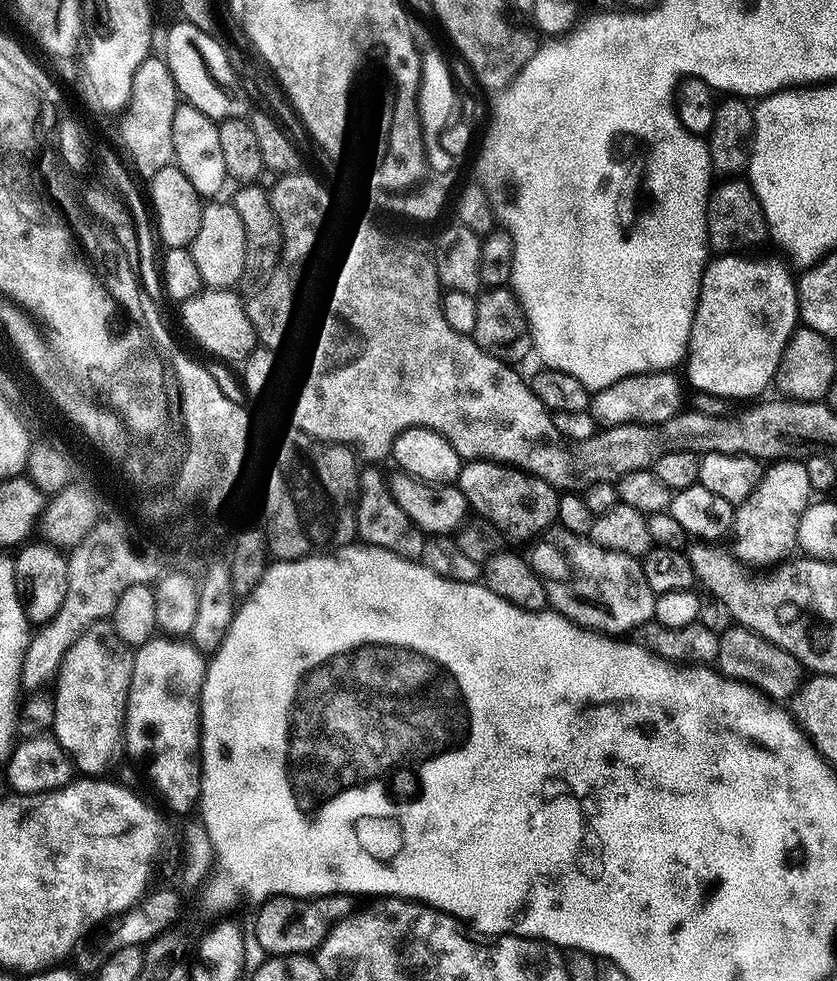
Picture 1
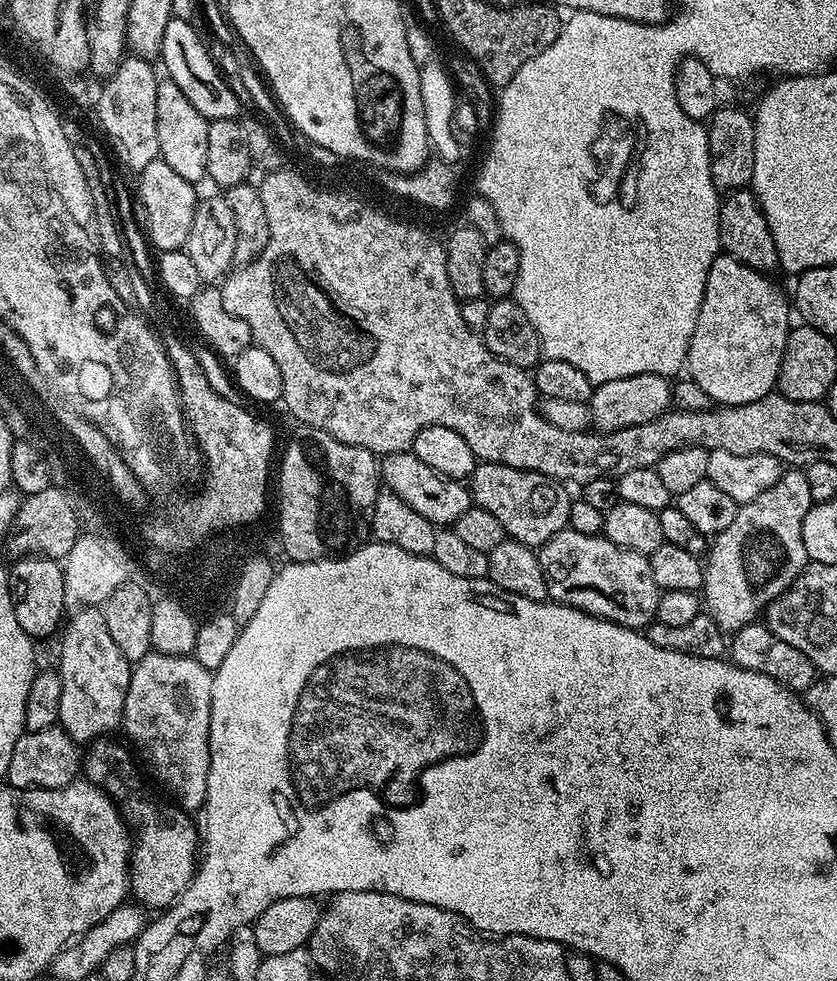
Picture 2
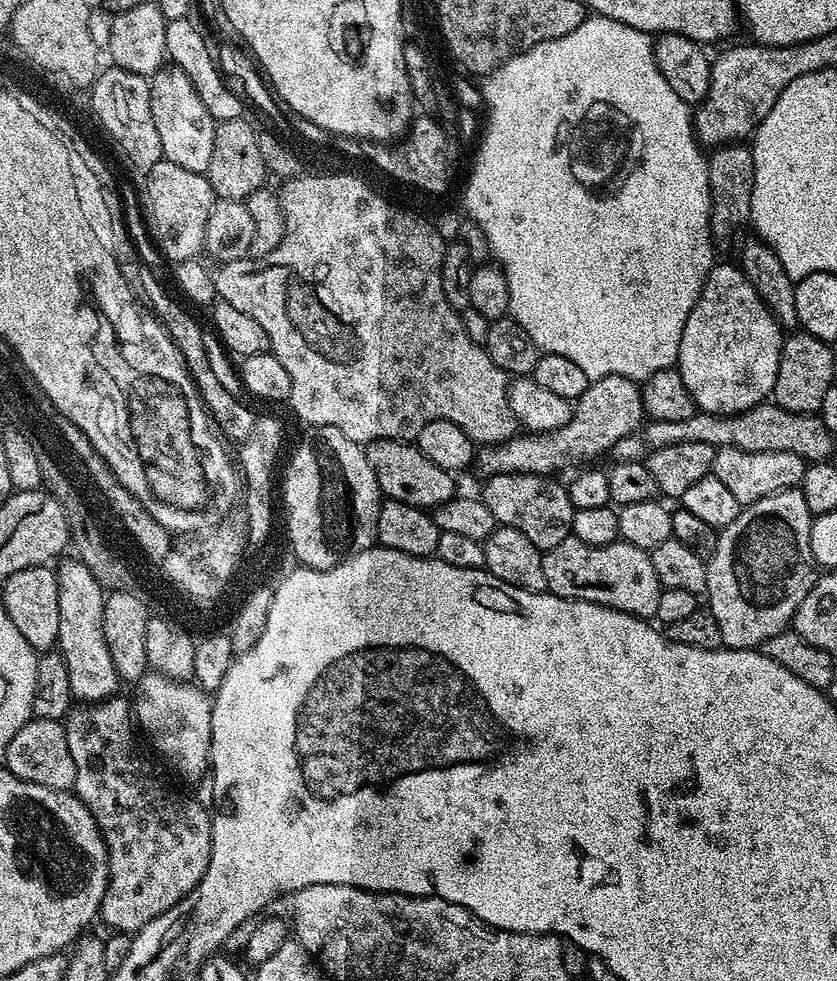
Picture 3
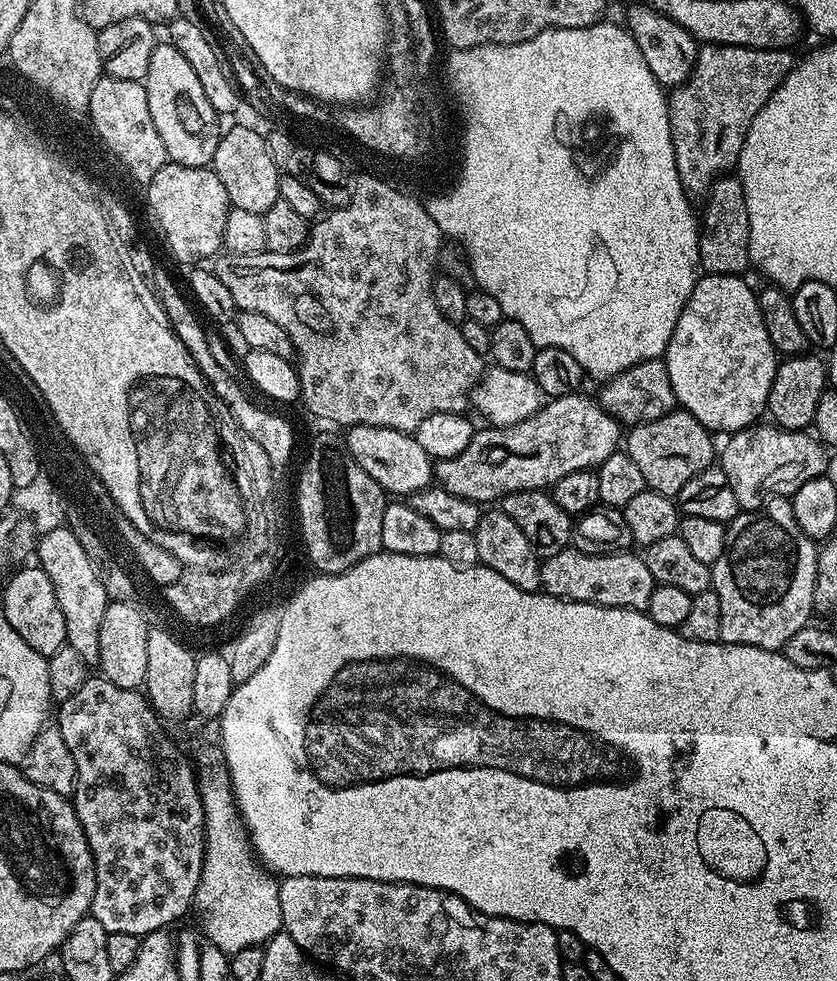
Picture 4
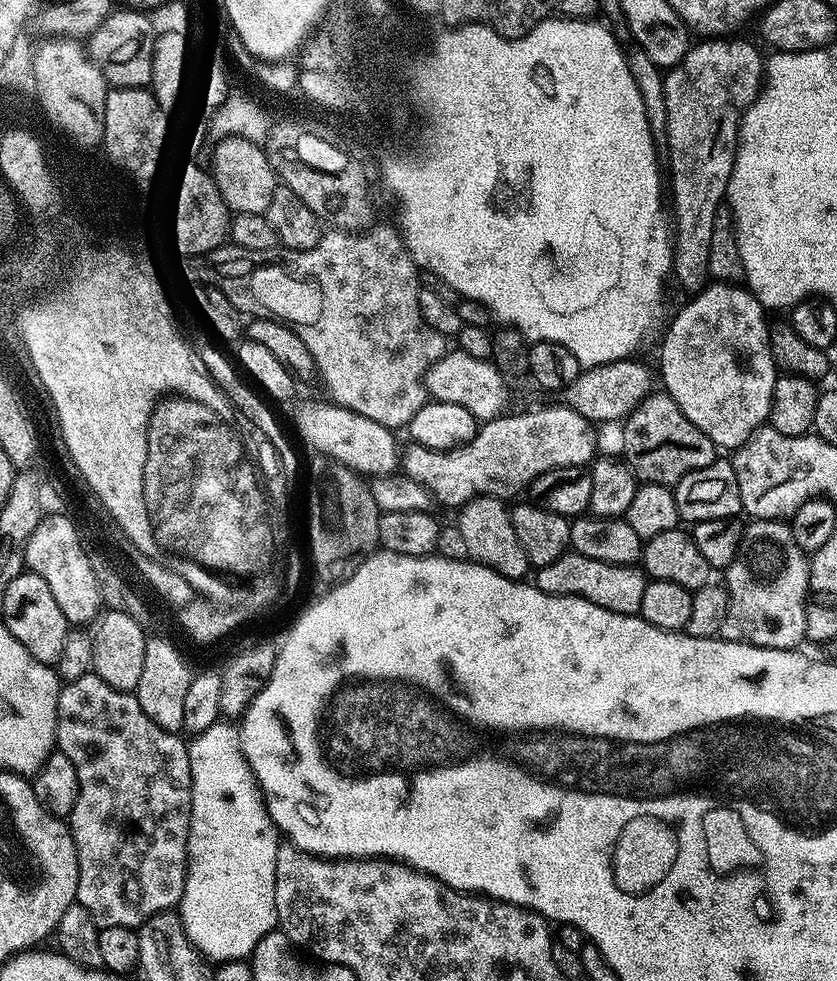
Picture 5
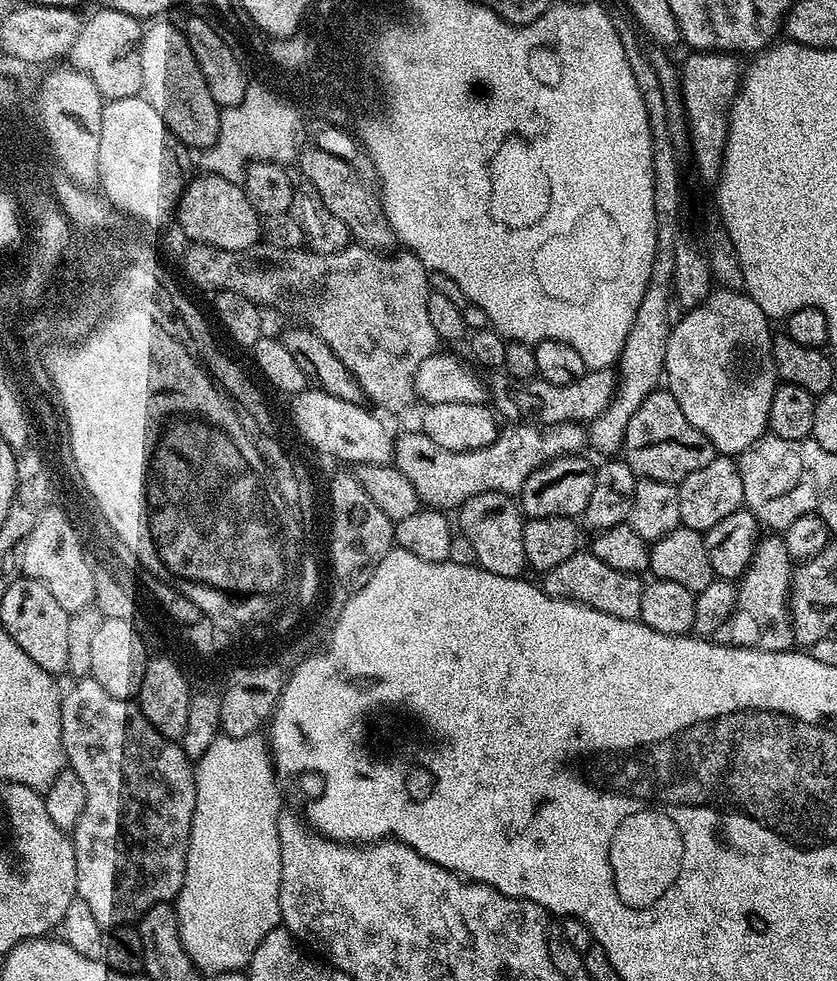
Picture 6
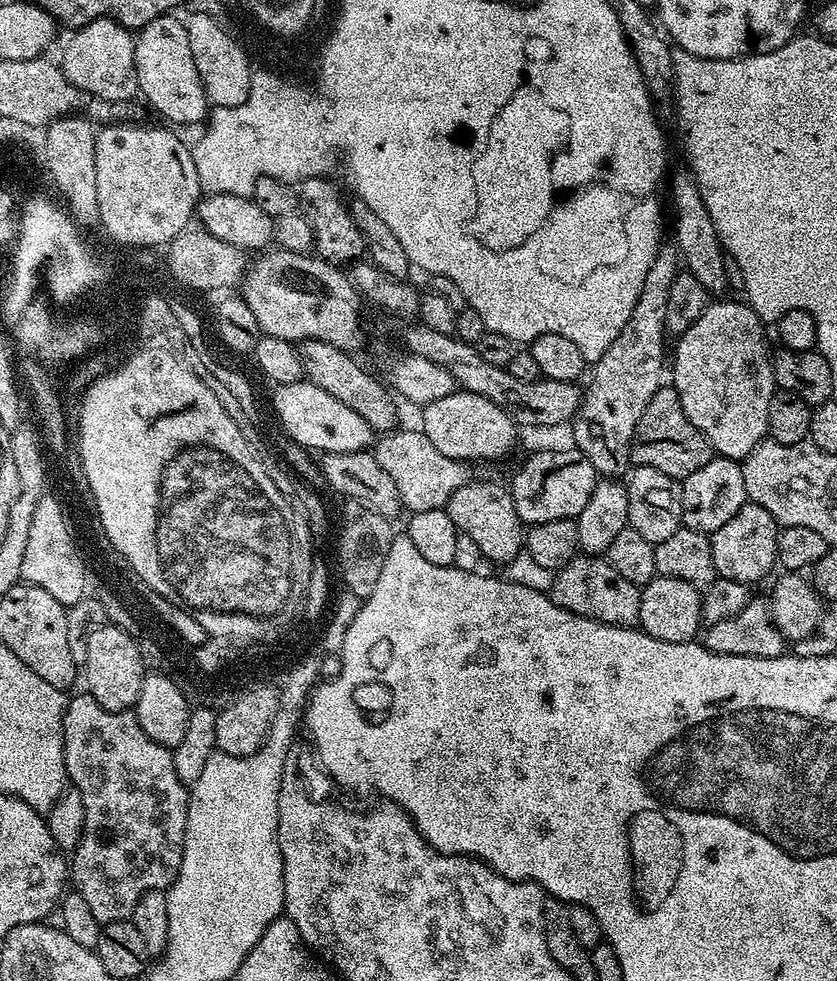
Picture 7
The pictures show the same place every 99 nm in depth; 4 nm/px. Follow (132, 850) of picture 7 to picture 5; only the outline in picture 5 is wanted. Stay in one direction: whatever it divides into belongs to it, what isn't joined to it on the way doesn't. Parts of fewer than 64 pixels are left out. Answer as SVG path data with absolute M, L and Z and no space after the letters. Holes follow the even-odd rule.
M89 674L78 678L77 680L69 680L60 689L60 697L58 698L58 718L56 719L56 748L62 754L66 754L66 758L70 758L70 762L74 762L74 770L78 770L78 798L74 802L70 813L70 831L74 842L76 843L76 853L78 854L78 864L80 866L80 878L78 882L78 890L76 898L82 907L90 912L94 922L100 928L109 928L110 926L126 926L127 928L139 929L150 917L156 913L163 913L175 909L180 902L180 895L184 892L184 877L188 874L188 835L190 834L190 818L192 817L192 775L190 774L190 758L188 757L187 743L175 732L167 732L162 730L162 726L158 726L158 722L154 722L150 718L150 714L146 714L146 710L142 710L142 706L138 702L138 698L131 692L123 692L122 690L114 690L114 686L110 686L106 682L102 682L102 678L95 674Z

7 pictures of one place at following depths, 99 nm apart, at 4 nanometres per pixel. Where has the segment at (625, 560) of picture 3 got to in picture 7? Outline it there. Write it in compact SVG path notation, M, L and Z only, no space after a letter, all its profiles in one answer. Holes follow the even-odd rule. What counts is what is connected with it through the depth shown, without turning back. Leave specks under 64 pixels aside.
M578 554L553 575L550 595L554 606L570 610L582 618L613 624L619 628L634 628L640 623L640 588L622 578L607 558Z

